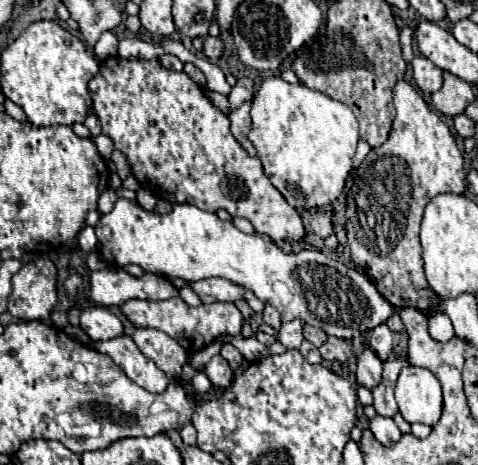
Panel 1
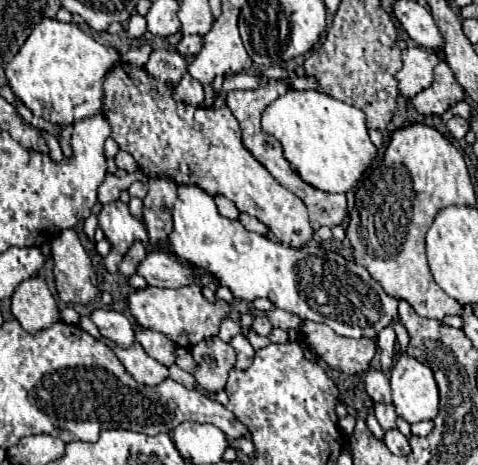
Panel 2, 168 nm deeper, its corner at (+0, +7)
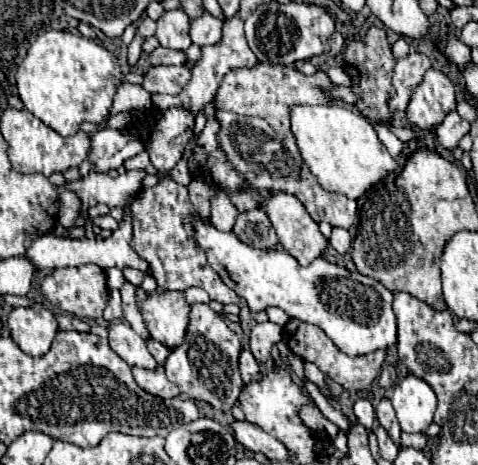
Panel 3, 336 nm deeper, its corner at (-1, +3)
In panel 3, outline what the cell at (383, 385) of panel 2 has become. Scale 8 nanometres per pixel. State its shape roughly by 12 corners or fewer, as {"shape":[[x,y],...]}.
{"shape":[[388,398],[376,404],[378,422],[400,448],[400,426]]}

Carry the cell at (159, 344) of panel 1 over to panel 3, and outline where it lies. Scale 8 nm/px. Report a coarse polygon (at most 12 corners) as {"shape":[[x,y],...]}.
{"shape":[[148,340],[148,352],[158,364],[166,362],[170,354],[164,344]]}

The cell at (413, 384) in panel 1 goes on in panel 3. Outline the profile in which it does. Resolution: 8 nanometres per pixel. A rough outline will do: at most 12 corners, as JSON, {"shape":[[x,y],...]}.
{"shape":[[408,374],[390,398],[402,432],[424,432],[436,396]]}

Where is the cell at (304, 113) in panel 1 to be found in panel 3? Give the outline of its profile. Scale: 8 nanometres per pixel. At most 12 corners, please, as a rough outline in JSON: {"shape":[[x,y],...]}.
{"shape":[[294,106],[290,130],[326,192],[360,198],[396,168],[372,122]]}

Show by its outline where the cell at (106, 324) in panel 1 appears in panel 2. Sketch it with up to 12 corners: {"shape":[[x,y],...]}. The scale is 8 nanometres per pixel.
{"shape":[[103,308],[91,314],[101,336],[115,346],[135,344],[125,314]]}

